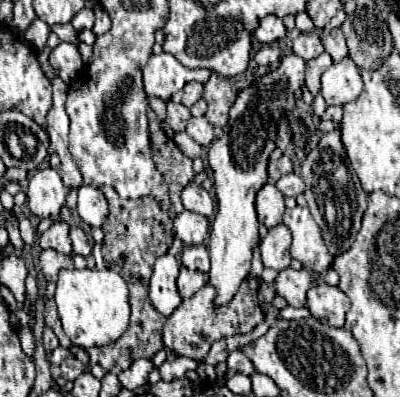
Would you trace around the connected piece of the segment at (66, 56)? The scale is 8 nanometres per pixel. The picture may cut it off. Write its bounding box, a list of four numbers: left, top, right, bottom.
[50,43,84,83]

